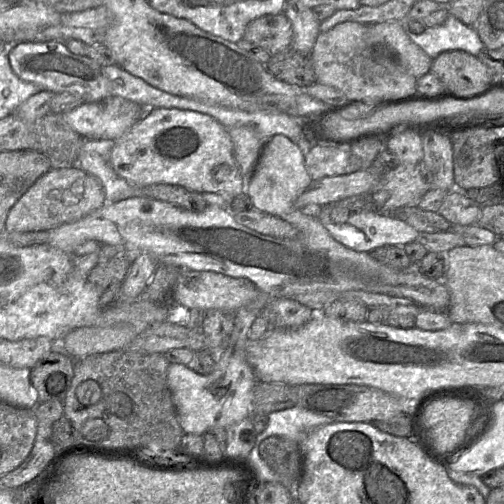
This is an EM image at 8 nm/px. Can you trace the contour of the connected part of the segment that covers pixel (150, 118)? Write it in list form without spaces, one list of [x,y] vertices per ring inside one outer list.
[[[149,108],[143,118],[115,141],[110,164],[117,175],[138,188],[171,184],[230,198],[244,194],[246,188],[228,129],[211,116],[196,111]]]

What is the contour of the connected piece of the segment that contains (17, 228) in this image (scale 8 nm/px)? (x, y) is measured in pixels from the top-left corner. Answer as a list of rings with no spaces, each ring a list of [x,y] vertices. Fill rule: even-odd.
[[[78,164],[51,168],[38,178],[10,209],[5,222],[5,232],[49,231],[59,225],[78,221],[103,207],[105,202],[99,180],[81,169]]]

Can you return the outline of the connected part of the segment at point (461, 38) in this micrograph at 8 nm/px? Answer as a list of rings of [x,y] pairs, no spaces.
[[[452,14],[441,25],[426,27],[422,34],[414,34],[407,27],[406,31],[411,41],[432,59],[452,50],[463,50],[478,56],[485,49],[475,27],[465,25]]]

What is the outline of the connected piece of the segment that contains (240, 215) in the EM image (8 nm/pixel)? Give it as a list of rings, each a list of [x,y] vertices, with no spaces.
[[[254,207],[248,211],[235,213],[233,216],[237,223],[259,234],[289,239],[295,237],[295,227],[292,224],[260,212]]]

